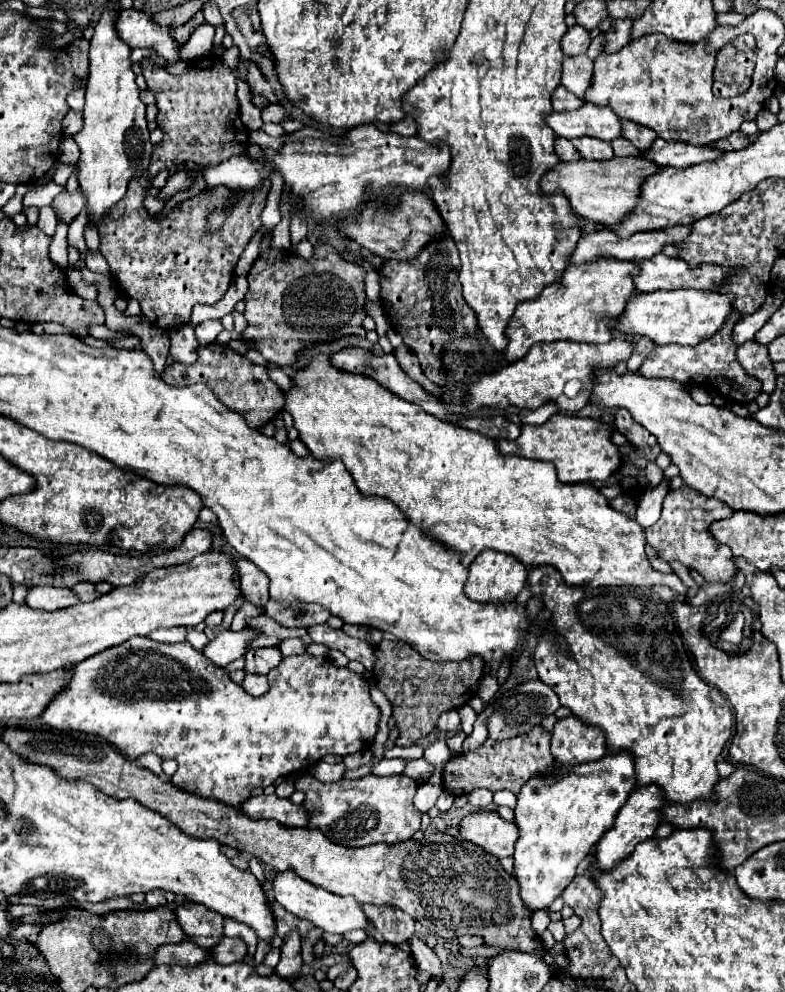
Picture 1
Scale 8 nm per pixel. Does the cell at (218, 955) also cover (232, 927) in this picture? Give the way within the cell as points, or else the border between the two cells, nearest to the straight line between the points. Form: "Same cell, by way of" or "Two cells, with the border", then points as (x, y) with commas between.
Two cells, with the border (224, 936), (232, 938), (241, 938), (243, 939), (243, 941), (246, 941), (248, 955)

